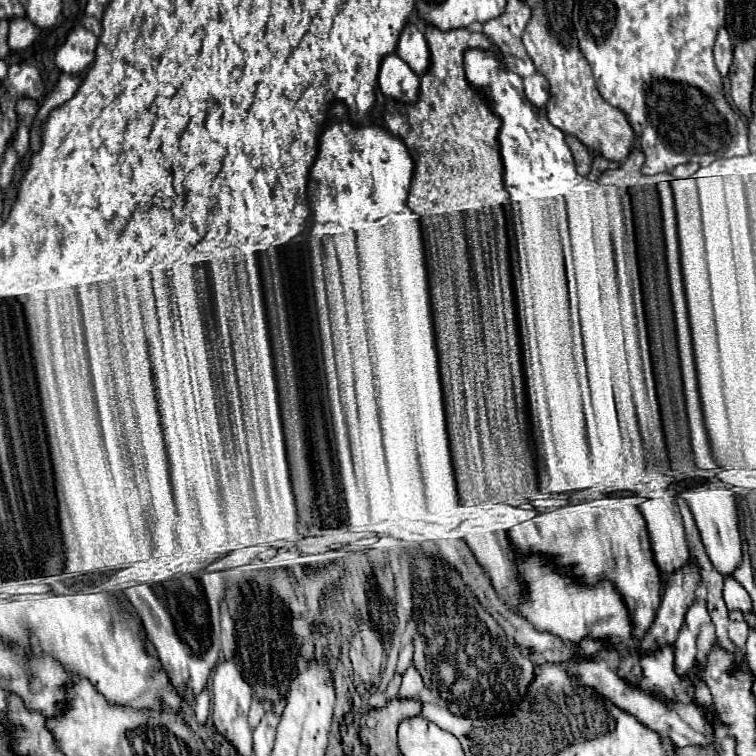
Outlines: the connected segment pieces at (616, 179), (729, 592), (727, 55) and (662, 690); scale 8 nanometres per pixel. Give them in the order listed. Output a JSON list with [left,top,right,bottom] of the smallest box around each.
[[598,147,674,187],[724,577,752,613],[714,29,732,77],[642,647,694,701]]

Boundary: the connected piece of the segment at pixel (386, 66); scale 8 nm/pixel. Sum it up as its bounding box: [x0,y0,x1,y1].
[378,53,420,103]

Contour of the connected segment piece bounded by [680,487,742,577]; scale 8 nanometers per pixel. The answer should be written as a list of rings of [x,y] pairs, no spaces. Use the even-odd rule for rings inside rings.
[[[710,487],[710,489],[690,489],[680,493],[680,497],[688,503],[696,527],[700,531],[702,543],[706,547],[706,553],[712,561],[712,565],[722,573],[730,575],[742,561],[742,545],[740,545],[740,535],[738,535],[738,515],[736,515],[736,503],[734,503],[734,493],[728,487]]]

